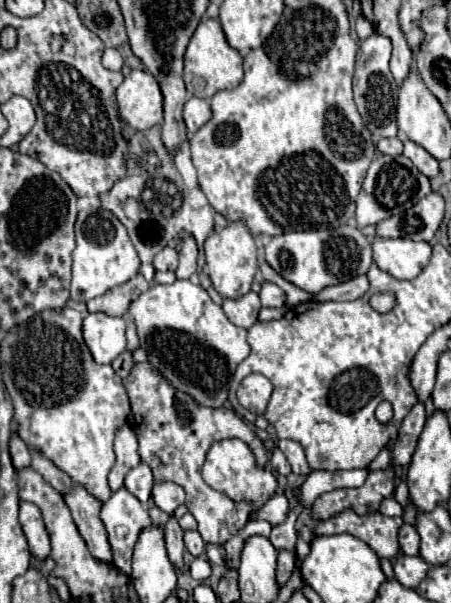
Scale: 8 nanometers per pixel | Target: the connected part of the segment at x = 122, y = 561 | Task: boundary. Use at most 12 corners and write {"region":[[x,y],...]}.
{"region":[[128,489],[102,505],[100,519],[128,575],[134,545],[152,523]]}

